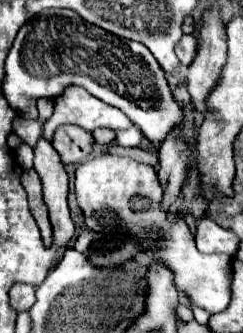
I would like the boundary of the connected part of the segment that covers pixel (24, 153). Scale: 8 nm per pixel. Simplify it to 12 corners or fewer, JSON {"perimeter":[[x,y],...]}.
{"perimeter":[[23,142],[16,150],[24,169],[33,168],[33,149]]}

